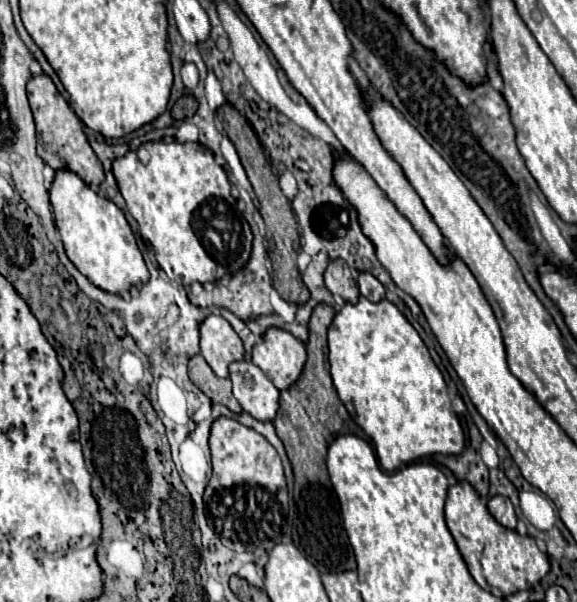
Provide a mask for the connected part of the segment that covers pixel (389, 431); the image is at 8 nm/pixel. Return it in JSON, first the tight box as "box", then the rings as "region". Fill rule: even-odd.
{"box":[328,296,464,472],"region":[[[360,296],[356,304],[344,304],[328,328],[328,350],[334,388],[354,422],[370,436],[384,470],[392,472],[402,464],[428,454],[460,454],[464,450],[464,430],[458,414],[452,410],[442,372],[434,364],[420,334],[390,300],[370,302]]]}

